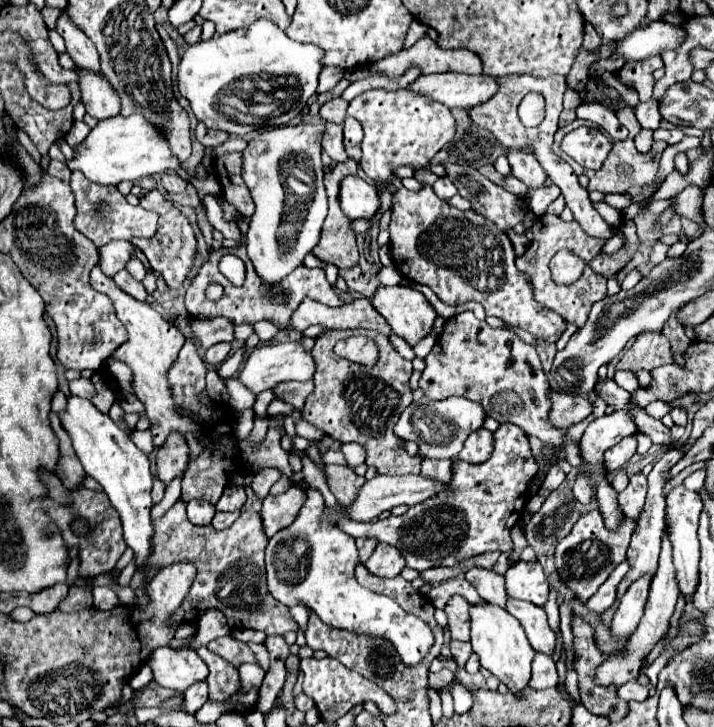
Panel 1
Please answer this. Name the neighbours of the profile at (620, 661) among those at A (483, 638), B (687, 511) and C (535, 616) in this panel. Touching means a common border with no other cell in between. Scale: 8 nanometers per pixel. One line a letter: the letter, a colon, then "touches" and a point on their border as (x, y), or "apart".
A: apart
B: touches (673, 561)
C: apart

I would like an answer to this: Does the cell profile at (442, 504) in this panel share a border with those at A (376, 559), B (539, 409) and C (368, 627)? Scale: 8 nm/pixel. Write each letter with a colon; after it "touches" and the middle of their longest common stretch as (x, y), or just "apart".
A: touches (397, 550)
B: touches (516, 425)
C: touches (345, 531)

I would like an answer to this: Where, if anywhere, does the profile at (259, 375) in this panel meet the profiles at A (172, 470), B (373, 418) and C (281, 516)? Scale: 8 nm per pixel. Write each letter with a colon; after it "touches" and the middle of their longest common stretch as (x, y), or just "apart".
A: apart
B: touches (314, 364)
C: apart

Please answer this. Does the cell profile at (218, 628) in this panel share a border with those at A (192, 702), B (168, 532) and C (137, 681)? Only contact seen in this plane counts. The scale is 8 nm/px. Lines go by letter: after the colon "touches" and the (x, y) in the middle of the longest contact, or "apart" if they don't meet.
A: apart
B: touches (219, 610)
C: apart

